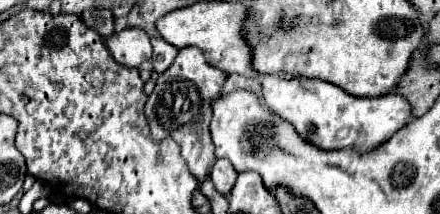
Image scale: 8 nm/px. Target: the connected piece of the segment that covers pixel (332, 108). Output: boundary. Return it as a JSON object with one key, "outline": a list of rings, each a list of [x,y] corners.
{"outline":[[[263,75],[259,97],[273,113],[289,121],[297,129],[297,135],[325,151],[351,147],[355,153],[365,153],[377,149],[377,145],[389,141],[389,137],[403,129],[411,119],[411,105],[399,93],[387,93],[387,97],[373,99],[353,97],[321,79]]]}

